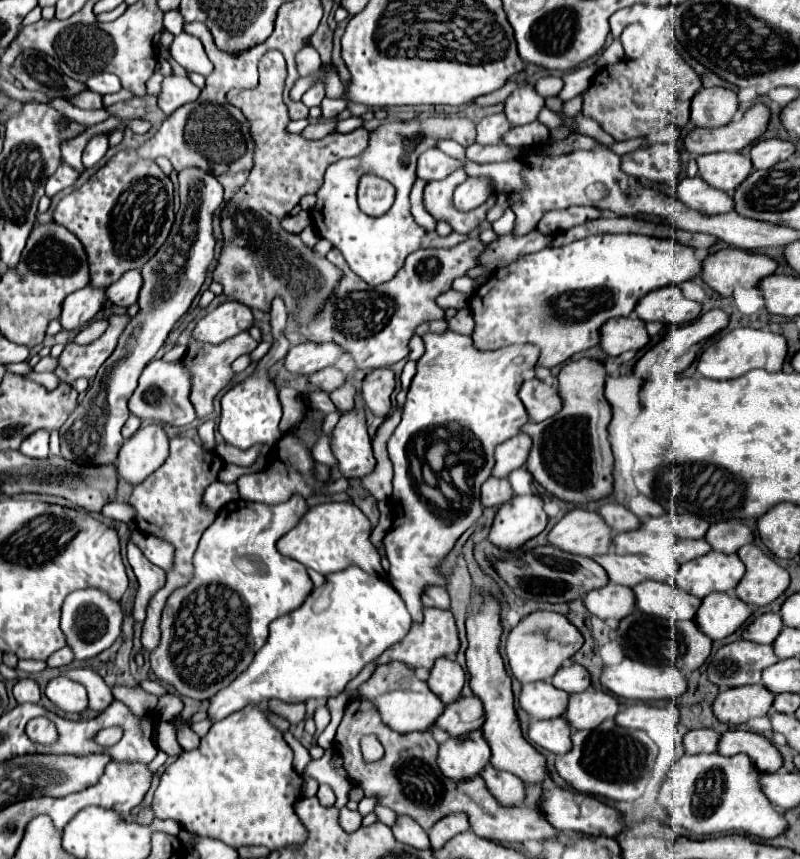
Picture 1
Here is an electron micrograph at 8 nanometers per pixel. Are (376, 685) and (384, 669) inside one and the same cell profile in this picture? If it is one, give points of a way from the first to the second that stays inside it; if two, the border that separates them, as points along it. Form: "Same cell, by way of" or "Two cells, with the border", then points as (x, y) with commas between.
Same cell, by way of (378, 677)

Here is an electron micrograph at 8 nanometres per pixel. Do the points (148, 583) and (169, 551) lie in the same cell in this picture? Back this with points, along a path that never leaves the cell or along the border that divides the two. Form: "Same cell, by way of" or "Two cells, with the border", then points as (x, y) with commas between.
Two cells, with the border (131, 539), (141, 549), (141, 552), (143, 552), (149, 562), (152, 562), (166, 573)

